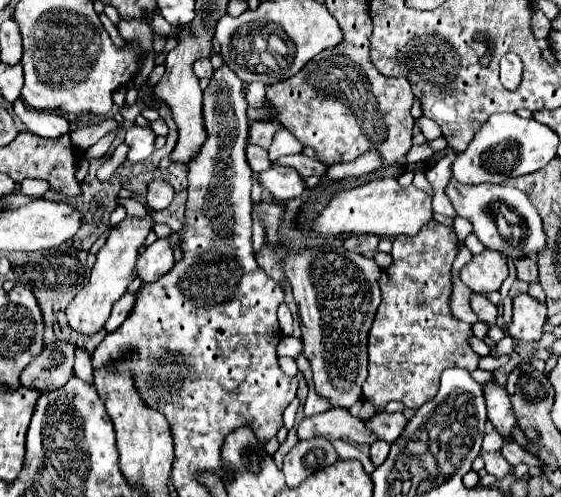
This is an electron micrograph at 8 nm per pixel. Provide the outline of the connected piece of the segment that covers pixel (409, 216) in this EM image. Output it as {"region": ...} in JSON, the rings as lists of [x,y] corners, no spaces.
{"region":[[[381,178],[371,180],[363,186],[355,186],[351,190],[337,192],[329,204],[323,208],[323,212],[313,222],[313,232],[319,236],[335,236],[335,238],[347,238],[347,236],[361,236],[361,234],[375,234],[375,236],[413,236],[433,218],[431,198],[417,190],[415,186],[399,186],[395,178]]]}

